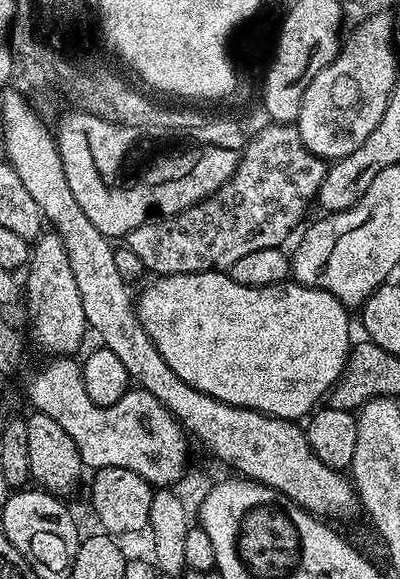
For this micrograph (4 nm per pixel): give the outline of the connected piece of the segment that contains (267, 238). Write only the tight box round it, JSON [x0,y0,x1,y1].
[125,124,328,276]

